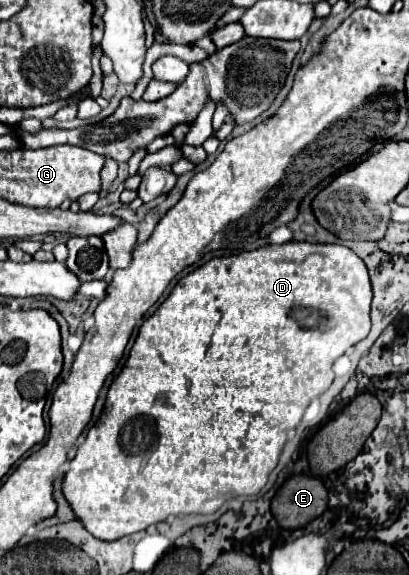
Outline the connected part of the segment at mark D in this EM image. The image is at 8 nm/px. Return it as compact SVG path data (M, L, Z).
M269 244L235 256L215 256L207 264L191 270L185 278L177 282L177 286L159 306L159 310L139 328L139 336L131 348L127 366L109 388L107 404L99 422L87 432L87 440L77 448L77 454L71 460L71 468L65 474L63 494L69 500L77 518L83 522L83 526L101 540L117 540L127 534L145 530L147 526L161 522L171 514L213 514L229 498L257 494L279 462L279 454L287 442L287 432L301 422L301 416L309 402L321 396L331 386L331 368L335 360L343 356L347 348L355 346L369 334L371 300L373 290L365 262L359 260L353 250L341 244Z

